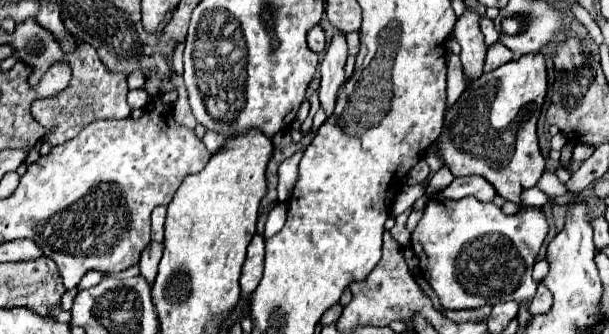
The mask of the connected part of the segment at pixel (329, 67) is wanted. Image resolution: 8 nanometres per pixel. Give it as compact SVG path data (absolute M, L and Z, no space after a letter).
M339 32L333 36L333 40L325 52L325 58L319 64L319 72L321 72L319 100L321 100L321 106L325 108L327 116L333 112L335 94L345 78L345 74L343 74L345 60L347 60L347 42L345 42L345 34Z

